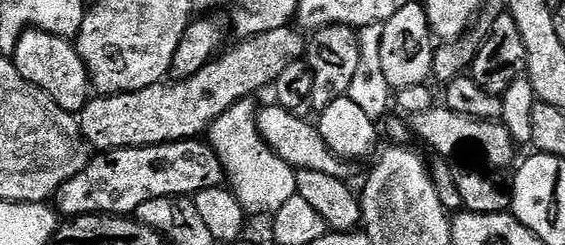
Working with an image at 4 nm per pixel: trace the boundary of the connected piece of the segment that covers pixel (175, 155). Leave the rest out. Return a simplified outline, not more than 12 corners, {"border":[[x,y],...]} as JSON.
{"border":[[202,139],[111,149],[56,194],[63,218],[223,184]]}

